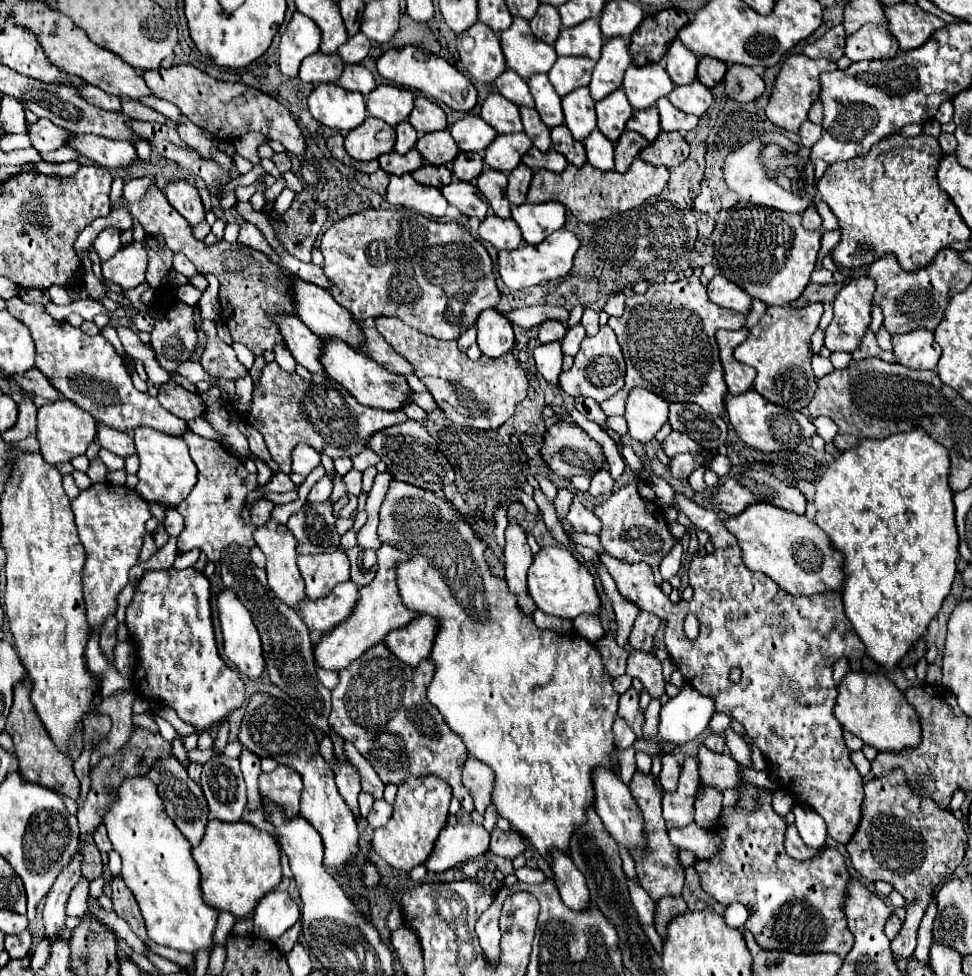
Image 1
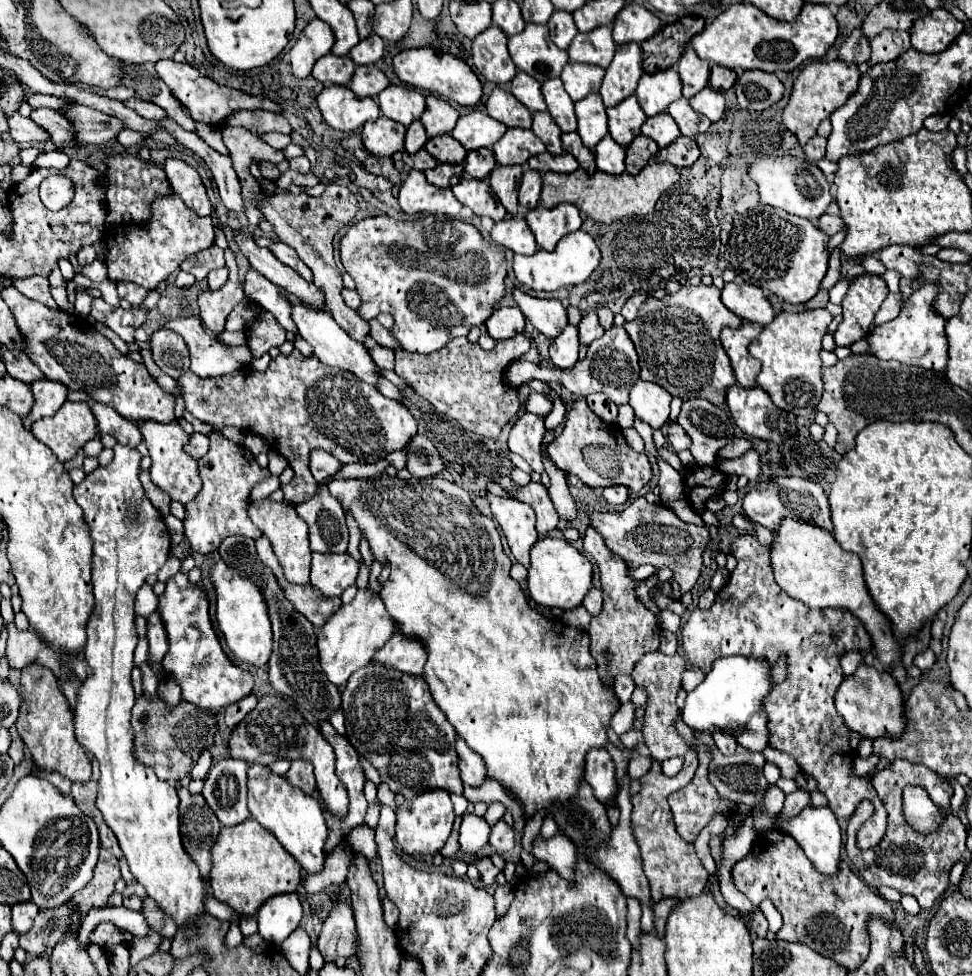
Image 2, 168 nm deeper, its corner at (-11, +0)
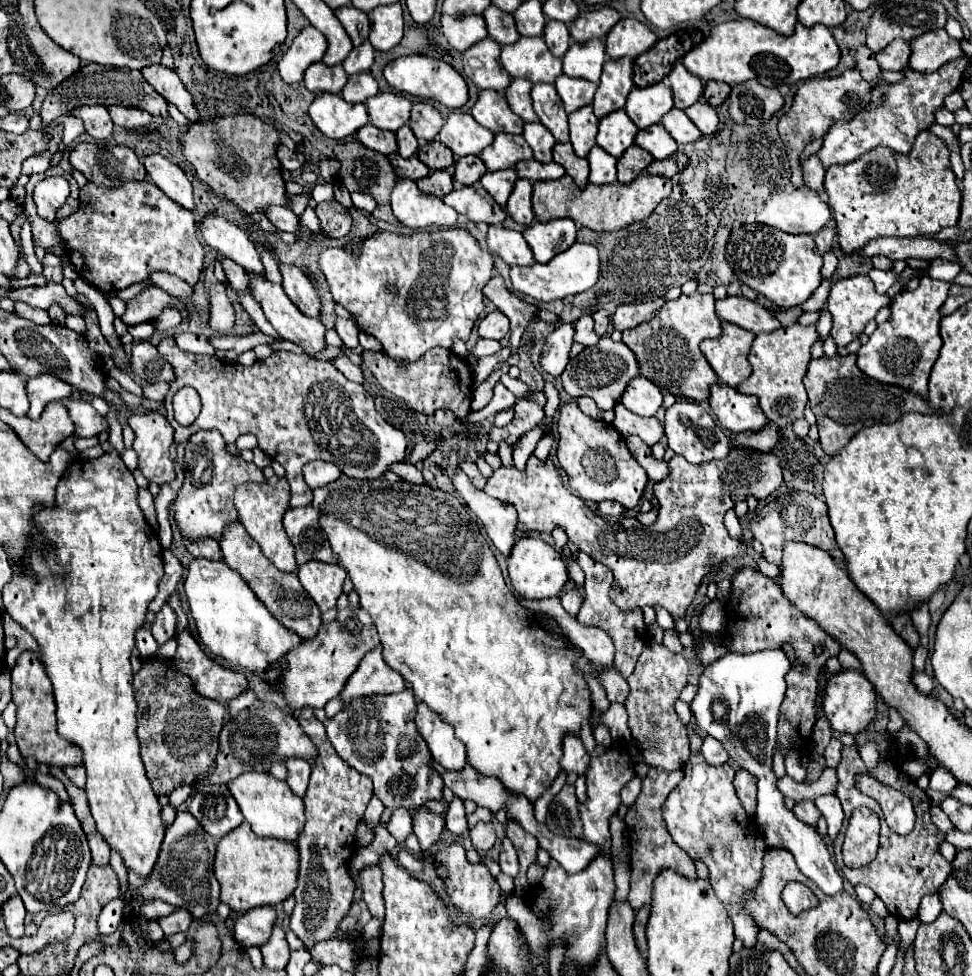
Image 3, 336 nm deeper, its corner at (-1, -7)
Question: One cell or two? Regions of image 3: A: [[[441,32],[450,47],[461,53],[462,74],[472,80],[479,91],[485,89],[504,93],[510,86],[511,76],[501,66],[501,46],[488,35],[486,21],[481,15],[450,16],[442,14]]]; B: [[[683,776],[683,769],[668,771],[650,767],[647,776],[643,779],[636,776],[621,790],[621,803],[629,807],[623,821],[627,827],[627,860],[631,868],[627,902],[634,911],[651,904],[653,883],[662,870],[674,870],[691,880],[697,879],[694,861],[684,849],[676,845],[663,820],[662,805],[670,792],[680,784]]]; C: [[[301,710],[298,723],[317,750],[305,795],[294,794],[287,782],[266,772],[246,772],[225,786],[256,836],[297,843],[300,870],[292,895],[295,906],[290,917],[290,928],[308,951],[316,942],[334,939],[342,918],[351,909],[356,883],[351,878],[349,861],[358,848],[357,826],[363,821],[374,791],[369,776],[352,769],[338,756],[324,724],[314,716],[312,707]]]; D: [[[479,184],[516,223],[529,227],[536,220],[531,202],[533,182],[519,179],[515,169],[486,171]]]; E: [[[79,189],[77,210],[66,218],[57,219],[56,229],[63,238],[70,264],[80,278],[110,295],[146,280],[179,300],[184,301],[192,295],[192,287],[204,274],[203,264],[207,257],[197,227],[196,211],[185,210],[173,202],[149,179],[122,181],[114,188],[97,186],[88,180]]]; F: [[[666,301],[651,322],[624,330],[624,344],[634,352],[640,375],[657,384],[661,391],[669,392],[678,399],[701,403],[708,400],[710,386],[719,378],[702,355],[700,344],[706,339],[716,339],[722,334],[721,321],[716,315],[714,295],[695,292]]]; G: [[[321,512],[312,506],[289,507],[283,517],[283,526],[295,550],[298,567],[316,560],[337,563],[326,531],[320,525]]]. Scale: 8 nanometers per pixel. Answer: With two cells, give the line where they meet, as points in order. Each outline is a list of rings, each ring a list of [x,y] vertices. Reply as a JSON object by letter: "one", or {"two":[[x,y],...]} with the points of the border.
{"A":{"two":[[488,36],[477,41],[461,53]]},"B":{"two":[[642,779],[639,794],[632,804],[628,806]]},"C":{"two":[[303,797],[305,822],[296,838],[297,842]]},"D":{"two":[[518,178],[507,197],[505,207]]},"E":{"two":[[146,279],[153,272],[162,270],[180,277],[191,287]]},"F":"one","G":"one"}

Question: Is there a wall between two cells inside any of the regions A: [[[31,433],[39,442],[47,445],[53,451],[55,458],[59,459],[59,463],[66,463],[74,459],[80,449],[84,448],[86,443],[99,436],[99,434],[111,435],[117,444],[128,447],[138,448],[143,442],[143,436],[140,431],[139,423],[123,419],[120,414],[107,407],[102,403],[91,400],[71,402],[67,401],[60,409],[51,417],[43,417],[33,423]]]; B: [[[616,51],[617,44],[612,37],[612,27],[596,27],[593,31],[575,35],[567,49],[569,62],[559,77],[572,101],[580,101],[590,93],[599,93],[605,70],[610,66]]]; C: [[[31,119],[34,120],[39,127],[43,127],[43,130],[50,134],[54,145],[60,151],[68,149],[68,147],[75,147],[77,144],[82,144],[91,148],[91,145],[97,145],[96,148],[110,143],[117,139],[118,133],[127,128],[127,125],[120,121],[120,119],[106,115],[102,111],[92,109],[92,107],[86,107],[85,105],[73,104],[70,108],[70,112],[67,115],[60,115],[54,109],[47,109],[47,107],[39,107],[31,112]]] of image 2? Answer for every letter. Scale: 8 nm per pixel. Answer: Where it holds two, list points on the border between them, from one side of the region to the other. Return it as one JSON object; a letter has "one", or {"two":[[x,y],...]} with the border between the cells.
{"A":{"two":[[89,402],[95,418],[98,434]]},"B":{"two":[[569,62],[590,62],[598,64],[604,70]]},"C":{"two":[[64,117],[74,127],[74,142],[76,144]]}}

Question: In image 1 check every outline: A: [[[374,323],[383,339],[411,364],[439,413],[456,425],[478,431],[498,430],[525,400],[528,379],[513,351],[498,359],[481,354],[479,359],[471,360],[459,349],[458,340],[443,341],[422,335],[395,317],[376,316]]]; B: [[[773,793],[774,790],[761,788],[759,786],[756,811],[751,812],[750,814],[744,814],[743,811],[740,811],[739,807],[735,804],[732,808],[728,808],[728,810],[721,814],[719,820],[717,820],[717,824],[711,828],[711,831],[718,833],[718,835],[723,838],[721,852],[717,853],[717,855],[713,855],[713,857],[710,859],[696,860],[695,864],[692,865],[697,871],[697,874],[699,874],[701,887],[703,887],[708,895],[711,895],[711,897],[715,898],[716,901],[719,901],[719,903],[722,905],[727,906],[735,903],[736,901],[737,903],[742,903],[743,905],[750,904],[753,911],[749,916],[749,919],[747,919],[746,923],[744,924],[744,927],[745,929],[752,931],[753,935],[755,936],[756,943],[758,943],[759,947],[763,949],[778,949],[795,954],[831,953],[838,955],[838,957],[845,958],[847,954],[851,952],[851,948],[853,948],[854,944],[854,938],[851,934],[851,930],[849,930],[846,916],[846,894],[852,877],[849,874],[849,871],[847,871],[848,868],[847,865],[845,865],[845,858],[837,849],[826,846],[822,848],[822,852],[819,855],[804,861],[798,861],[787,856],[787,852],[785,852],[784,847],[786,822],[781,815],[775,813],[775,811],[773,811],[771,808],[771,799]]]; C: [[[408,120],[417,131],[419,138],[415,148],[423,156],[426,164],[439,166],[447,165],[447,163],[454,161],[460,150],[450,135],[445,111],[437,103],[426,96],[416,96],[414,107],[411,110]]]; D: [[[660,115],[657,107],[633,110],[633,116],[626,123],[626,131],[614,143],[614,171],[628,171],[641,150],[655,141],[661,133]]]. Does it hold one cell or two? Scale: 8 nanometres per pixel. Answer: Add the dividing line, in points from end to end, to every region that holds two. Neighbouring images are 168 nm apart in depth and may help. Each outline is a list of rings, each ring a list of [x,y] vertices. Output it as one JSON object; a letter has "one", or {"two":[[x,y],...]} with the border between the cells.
{"A":"one","B":"one","C":{"two":[[448,129],[427,132],[419,137]]},"D":{"two":[[626,129],[638,132],[649,142]]}}

